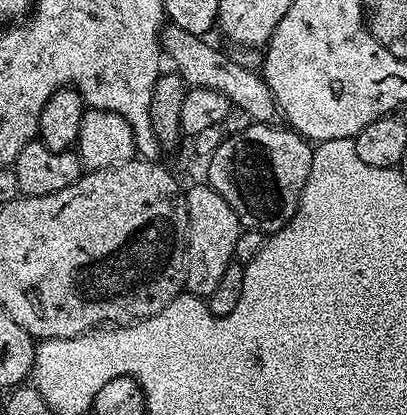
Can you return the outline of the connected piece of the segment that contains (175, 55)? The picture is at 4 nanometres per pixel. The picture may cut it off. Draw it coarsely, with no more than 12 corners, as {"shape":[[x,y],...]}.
{"shape":[[168,23],[167,60],[185,86],[213,89],[252,122],[271,125],[280,107],[255,68]]}

